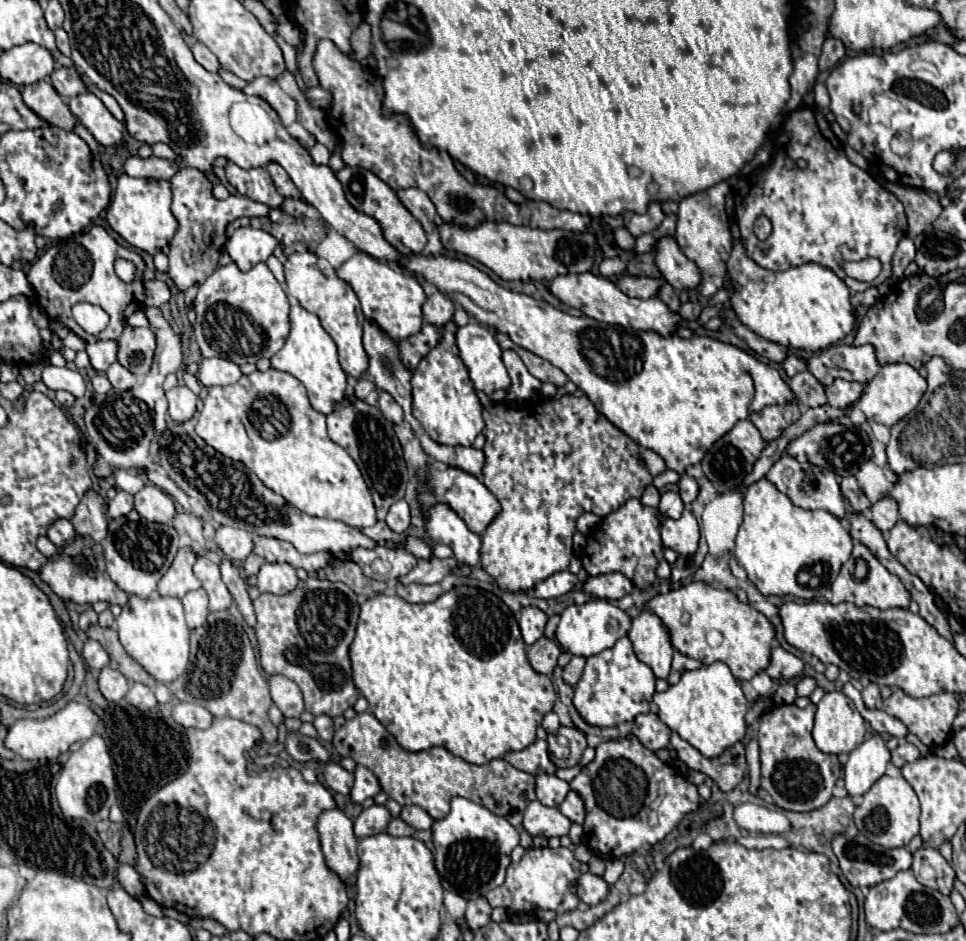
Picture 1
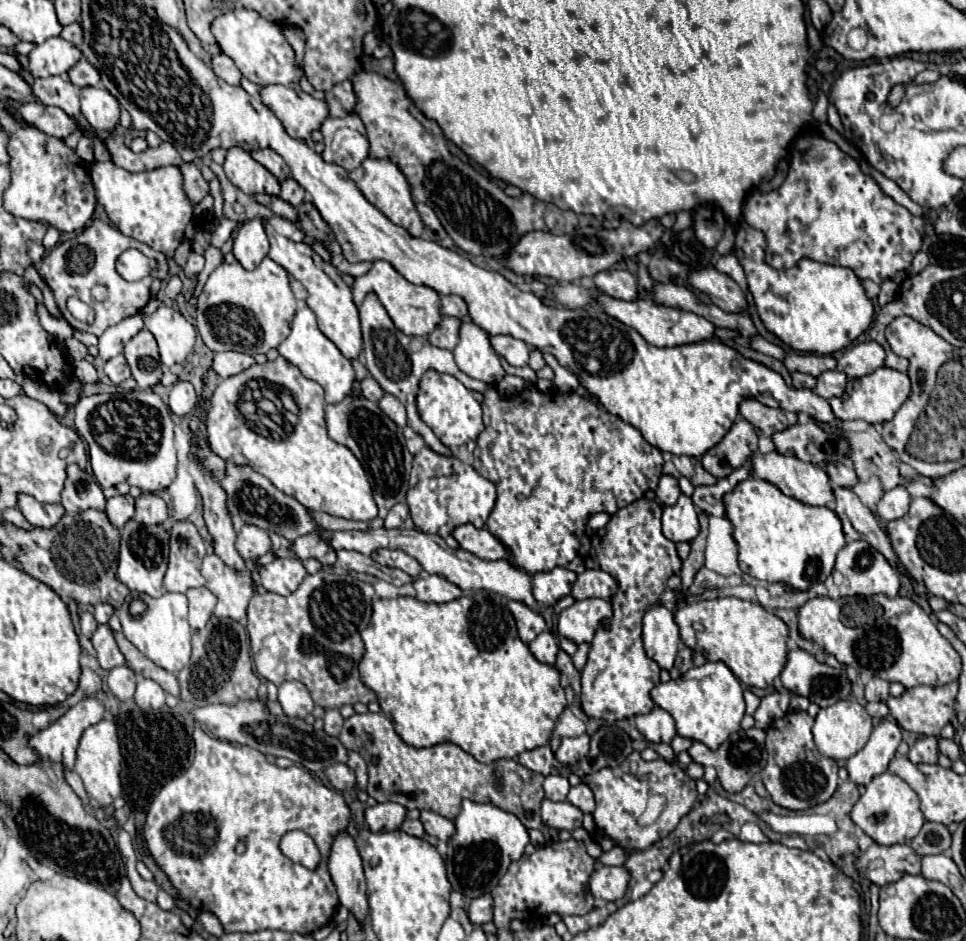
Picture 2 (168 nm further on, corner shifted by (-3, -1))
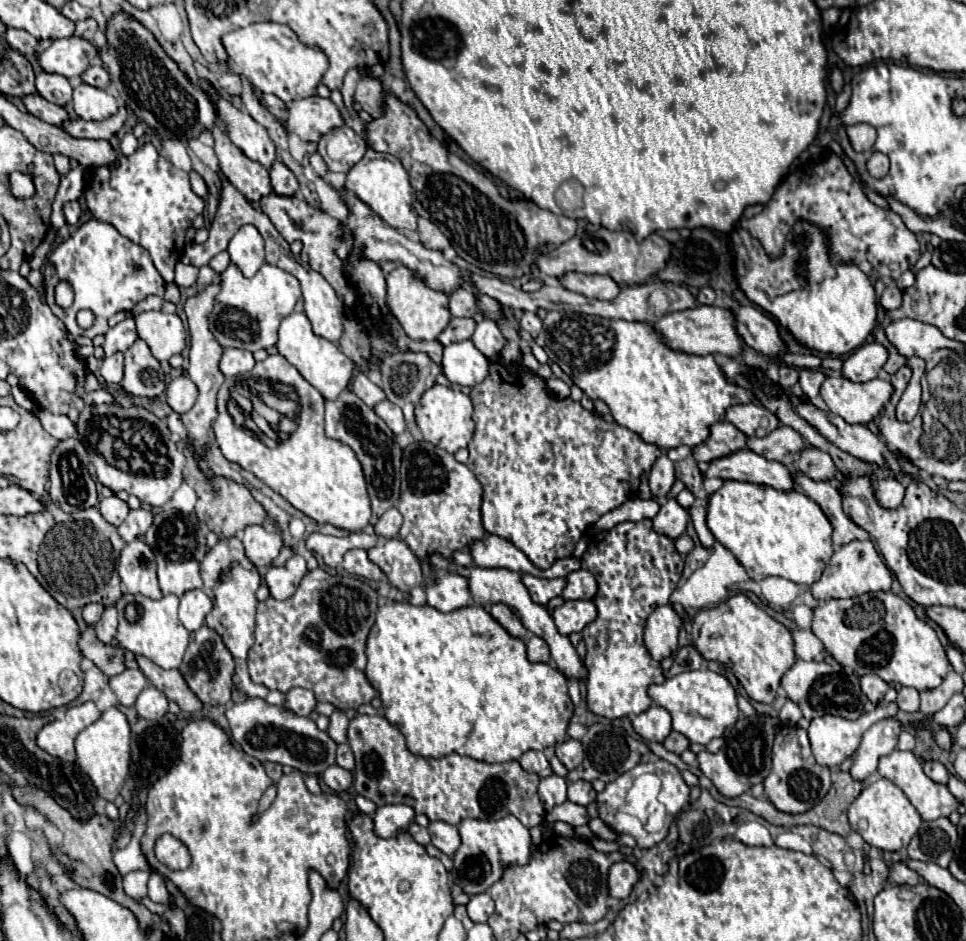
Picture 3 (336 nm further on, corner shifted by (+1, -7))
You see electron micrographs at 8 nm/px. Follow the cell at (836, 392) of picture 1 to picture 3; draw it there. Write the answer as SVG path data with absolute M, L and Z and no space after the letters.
M804 368L804 370L800 370L798 384L800 384L802 392L812 400L812 398L818 396L820 384L824 382L824 378L826 378L826 376L824 376L820 370L808 370L808 368Z

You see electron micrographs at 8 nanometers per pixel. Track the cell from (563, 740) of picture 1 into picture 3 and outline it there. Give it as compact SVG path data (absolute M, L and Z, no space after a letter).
M564 740L560 744L556 744L556 756L558 760L568 768L568 770L574 770L582 764L582 758L584 758L584 750L582 750L582 744L578 740Z

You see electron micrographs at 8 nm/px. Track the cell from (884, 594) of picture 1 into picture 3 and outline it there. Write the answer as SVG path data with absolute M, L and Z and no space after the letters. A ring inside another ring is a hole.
M854 540L844 544L838 552L834 552L830 566L824 570L822 578L810 586L810 592L816 600L832 600L832 598L852 598L852 596L860 596L876 590L890 590L890 584L892 584L890 570L882 562L874 544L870 540L864 540L864 542ZM832 566L838 566L838 568L832 570Z

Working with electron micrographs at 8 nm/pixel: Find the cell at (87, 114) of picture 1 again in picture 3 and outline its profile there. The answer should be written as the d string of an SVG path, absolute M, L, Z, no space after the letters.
M78 84L74 88L74 112L82 120L106 120L118 112L116 100L100 88L90 84Z

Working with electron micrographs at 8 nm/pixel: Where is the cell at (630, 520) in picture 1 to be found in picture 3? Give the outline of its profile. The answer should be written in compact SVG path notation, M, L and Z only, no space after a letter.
M652 520L622 522L606 532L598 532L580 560L582 568L590 570L598 582L598 592L592 600L598 616L582 630L588 648L584 658L584 666L588 668L588 710L610 720L636 716L652 704L648 686L666 680L660 662L644 646L644 624L658 606L668 604L682 574L684 560L674 548L672 538L652 530Z

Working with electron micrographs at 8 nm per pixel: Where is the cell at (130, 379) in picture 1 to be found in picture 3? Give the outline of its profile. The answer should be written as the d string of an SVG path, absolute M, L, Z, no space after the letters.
M116 352L108 358L104 358L102 364L100 364L100 374L102 374L102 378L106 380L108 386L118 384L122 380L122 374L124 374L124 356L122 356L122 352Z

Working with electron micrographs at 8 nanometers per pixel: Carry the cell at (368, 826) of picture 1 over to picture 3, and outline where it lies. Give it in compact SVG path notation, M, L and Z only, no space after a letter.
M388 804L376 810L374 814L374 832L380 838L394 838L398 832L404 832L410 822L414 822L414 810L406 804Z

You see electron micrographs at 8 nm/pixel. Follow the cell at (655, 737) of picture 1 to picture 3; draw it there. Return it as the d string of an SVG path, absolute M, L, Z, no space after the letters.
M658 704L650 706L646 712L632 718L634 730L646 740L646 742L664 742L664 738L670 734L670 714L666 708L660 708Z

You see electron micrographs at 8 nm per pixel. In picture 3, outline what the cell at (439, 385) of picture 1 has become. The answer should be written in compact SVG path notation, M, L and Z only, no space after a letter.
M434 384L428 392L424 392L420 404L416 406L416 424L424 436L426 442L432 442L434 446L448 450L454 454L458 448L466 448L474 434L474 420L472 420L472 402L466 394L462 394L456 388Z

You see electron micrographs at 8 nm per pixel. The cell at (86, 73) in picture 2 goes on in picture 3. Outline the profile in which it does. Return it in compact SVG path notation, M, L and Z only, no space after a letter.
M98 62L98 64L92 64L92 66L84 72L82 80L84 80L86 84L96 86L96 88L102 88L102 90L110 86L110 76L108 76L108 70L106 70L100 62Z

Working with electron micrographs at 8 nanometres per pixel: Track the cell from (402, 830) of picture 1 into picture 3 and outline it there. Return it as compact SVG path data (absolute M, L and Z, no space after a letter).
M412 824L412 826L408 828L408 832L414 836L414 840L416 840L418 844L422 844L422 846L430 844L430 834L428 834L428 830L426 830L424 826L420 826L420 824Z

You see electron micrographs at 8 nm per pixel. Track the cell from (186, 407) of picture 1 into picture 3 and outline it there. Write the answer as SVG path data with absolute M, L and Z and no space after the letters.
M184 374L178 376L178 378L174 378L174 380L166 386L166 402L168 402L168 406L170 406L174 412L178 412L178 414L188 412L188 410L194 406L196 398L198 398L198 388L196 388L196 384L194 384L188 376L184 376Z

